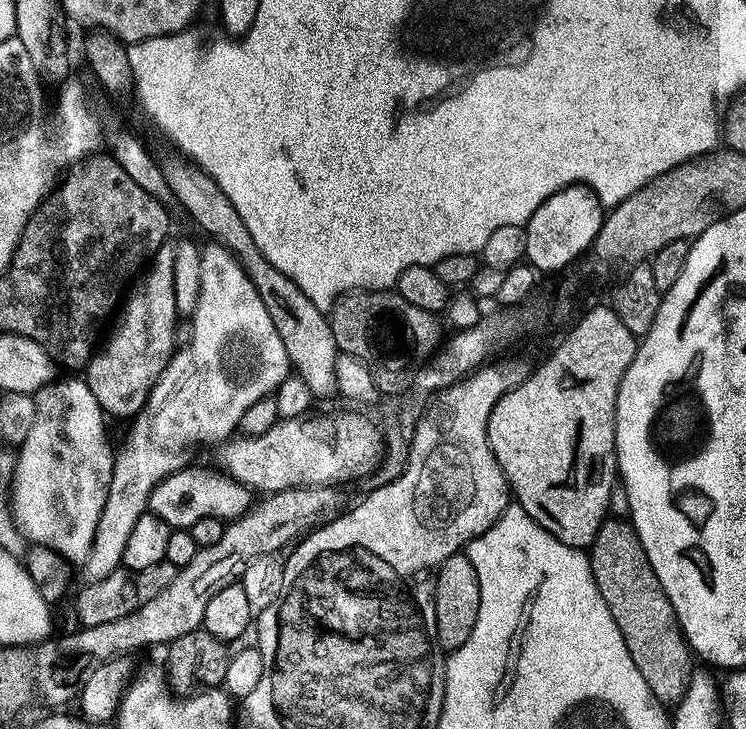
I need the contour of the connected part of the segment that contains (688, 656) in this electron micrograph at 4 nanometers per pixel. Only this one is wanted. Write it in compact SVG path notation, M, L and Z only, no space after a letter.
M605 518L587 553L590 570L598 586L598 594L602 594L602 602L606 602L606 610L610 610L610 618L614 618L622 634L622 642L626 642L626 650L630 650L630 658L634 658L634 666L638 666L638 674L646 678L646 686L650 686L650 694L654 694L654 698L665 706L679 704L680 699L686 694L688 679L694 671L692 665L694 653L684 638L684 632L680 629L670 598L666 598L666 590L662 590L662 582L658 582L658 574L654 574L654 566L650 566L650 558L646 558L642 538L638 538L631 519Z

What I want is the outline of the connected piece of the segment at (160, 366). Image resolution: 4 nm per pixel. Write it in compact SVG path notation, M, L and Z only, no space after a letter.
M172 242L164 243L156 251L146 271L131 285L119 309L118 319L115 321L116 329L112 333L111 331L107 333L102 347L88 363L86 369L88 385L94 398L109 417L132 418L136 413L143 412L144 404L148 401L148 395L152 393L153 386L158 382L177 351L175 257L176 244Z

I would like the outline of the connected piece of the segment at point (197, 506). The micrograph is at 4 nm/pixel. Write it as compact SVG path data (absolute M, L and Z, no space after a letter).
M185 466L170 474L148 496L148 512L162 518L173 530L191 530L194 522L203 516L218 516L231 522L243 516L254 503L253 489L239 484L223 471L207 472L204 468Z

